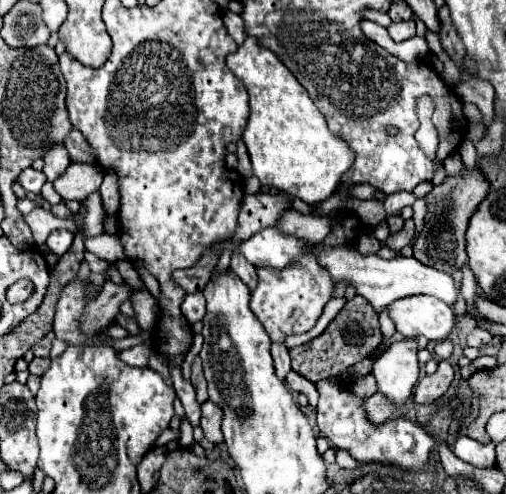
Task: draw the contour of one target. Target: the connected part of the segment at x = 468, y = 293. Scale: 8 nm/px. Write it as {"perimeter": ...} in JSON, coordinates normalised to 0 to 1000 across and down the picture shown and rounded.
{"perimeter":[[[925,536],[913,540],[913,553],[917,553],[917,565],[913,565],[913,597],[921,605],[925,617],[937,617],[937,601],[949,593],[949,585],[941,581],[941,565],[933,557],[933,549],[925,545]]]}

